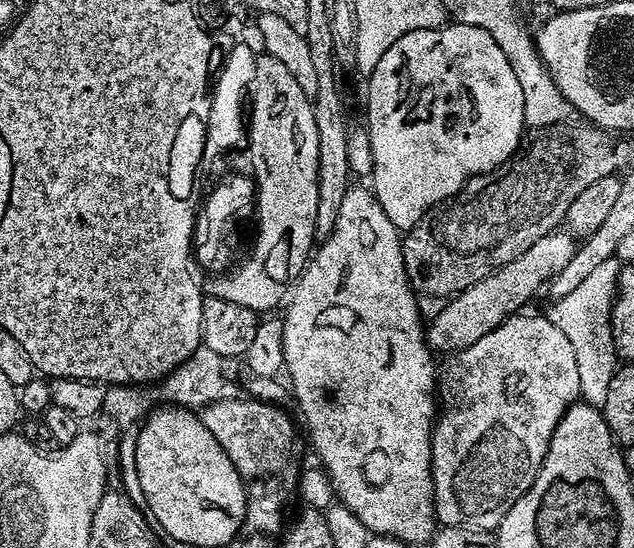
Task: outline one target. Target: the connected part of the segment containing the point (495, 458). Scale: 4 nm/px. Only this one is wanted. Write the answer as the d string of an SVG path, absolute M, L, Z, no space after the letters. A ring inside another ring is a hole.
M521 311L499 323L491 331L487 331L487 335L483 335L481 339L475 339L465 349L456 350L446 361L449 362L446 363L445 370L442 373L440 370L439 373L439 416L433 427L433 446L431 447L433 511L436 520L441 525L493 531L500 525L503 515L507 515L509 508L529 490L531 483L537 478L537 472L541 470L541 464L547 455L549 440L559 419L581 396L574 348L571 347L567 336L563 335L562 331L559 331L558 327L555 327L555 324L551 323L545 315L532 317L529 311Z

